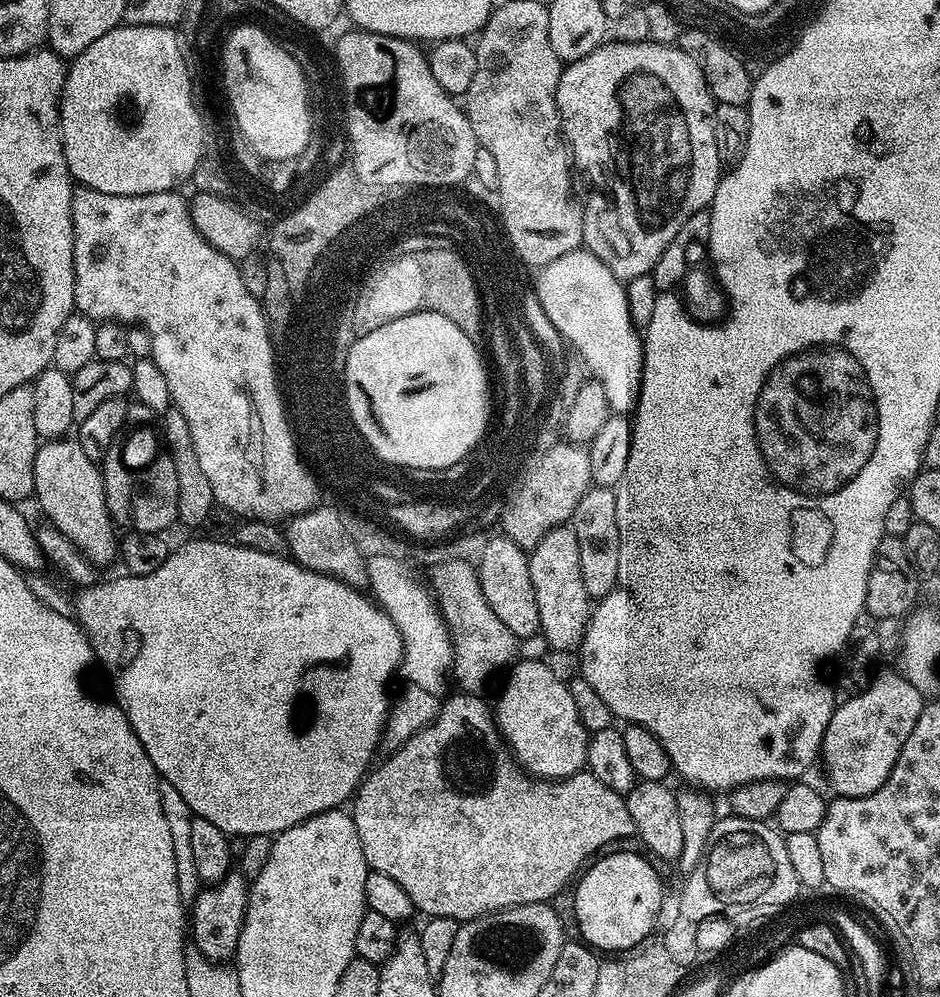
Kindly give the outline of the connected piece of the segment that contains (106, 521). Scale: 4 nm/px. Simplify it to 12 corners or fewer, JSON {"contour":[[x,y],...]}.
{"contour":[[79,439],[41,443],[34,500],[91,564],[118,556],[104,473]]}

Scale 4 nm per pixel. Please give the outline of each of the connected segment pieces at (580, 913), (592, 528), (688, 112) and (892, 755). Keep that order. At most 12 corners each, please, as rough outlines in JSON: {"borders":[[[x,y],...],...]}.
{"borders":[[[601,855],[575,885],[593,949],[635,949],[664,892],[651,859]],[[592,486],[574,510],[589,597],[618,578],[616,494]],[[679,46],[561,71],[583,247],[649,275],[722,165]],[[897,669],[833,709],[821,748],[833,793],[889,777],[924,697]]]}

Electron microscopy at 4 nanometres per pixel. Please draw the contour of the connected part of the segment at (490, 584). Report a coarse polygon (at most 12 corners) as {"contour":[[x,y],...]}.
{"contour":[[510,538],[478,553],[494,614],[524,642],[540,630],[529,553]]}

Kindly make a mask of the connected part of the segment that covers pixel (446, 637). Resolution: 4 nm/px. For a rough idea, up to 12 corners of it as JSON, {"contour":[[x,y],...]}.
{"contour":[[386,559],[375,599],[400,631],[405,681],[443,697],[452,634]]}

